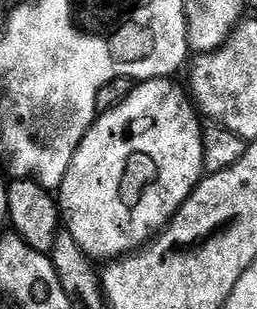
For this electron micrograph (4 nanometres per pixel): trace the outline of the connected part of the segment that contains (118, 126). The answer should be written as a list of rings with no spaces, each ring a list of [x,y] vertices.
[[[172,79],[141,81],[113,109],[99,114],[82,143],[58,190],[58,204],[67,232],[93,259],[119,259],[148,244],[167,226],[182,203],[205,176],[204,129],[191,96]]]

